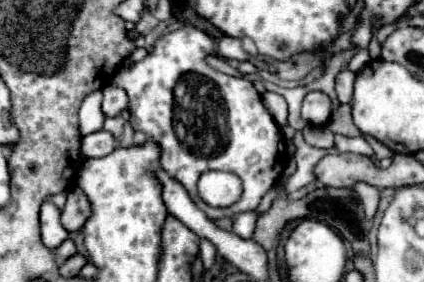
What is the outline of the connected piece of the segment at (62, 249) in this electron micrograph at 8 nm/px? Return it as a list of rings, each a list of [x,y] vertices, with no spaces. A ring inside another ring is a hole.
[[[71,239],[63,241],[63,245],[59,245],[59,249],[55,249],[55,255],[59,257],[59,261],[69,259],[69,257],[71,257],[71,255],[75,255],[75,253],[77,253],[77,247],[75,247],[75,243],[73,243]]]

